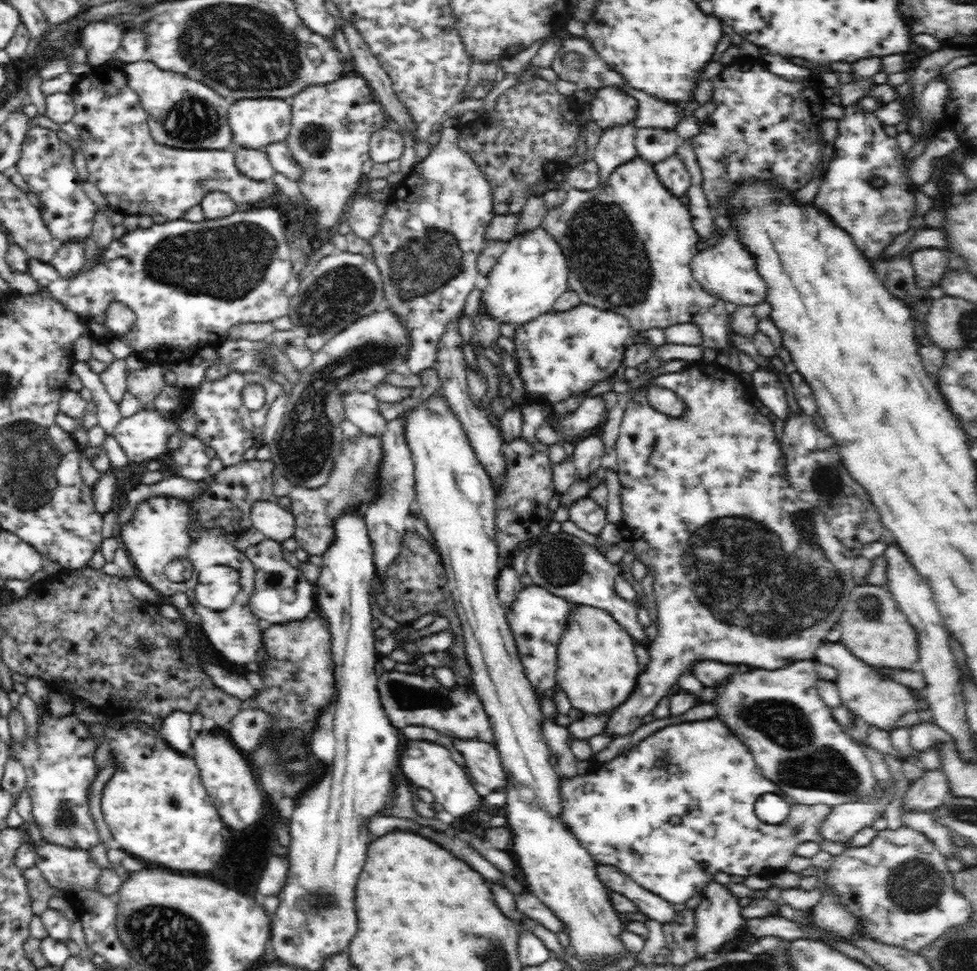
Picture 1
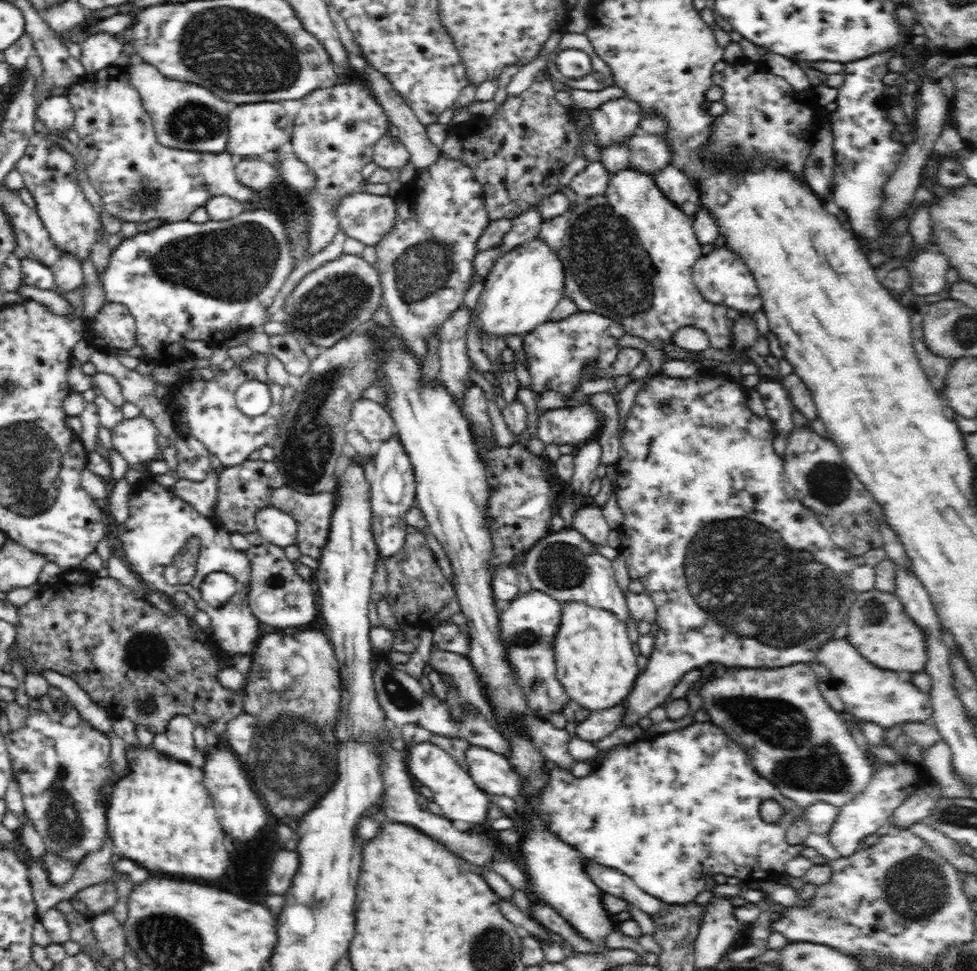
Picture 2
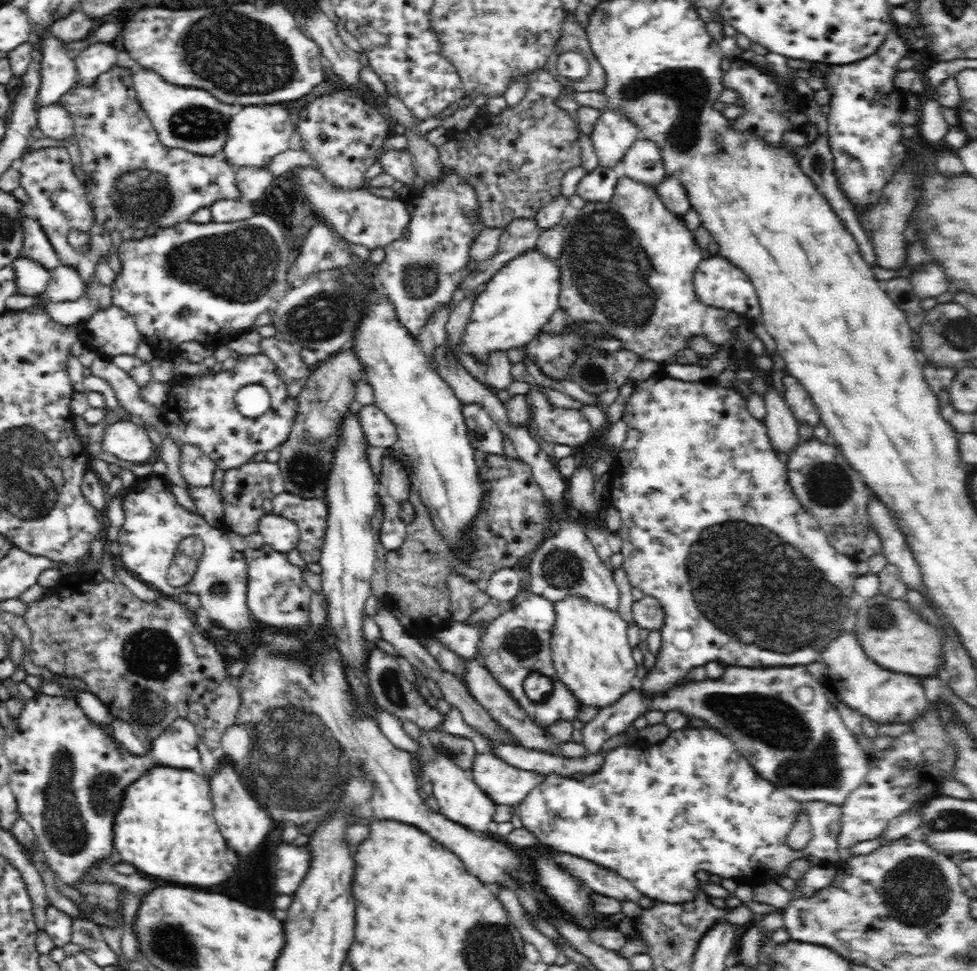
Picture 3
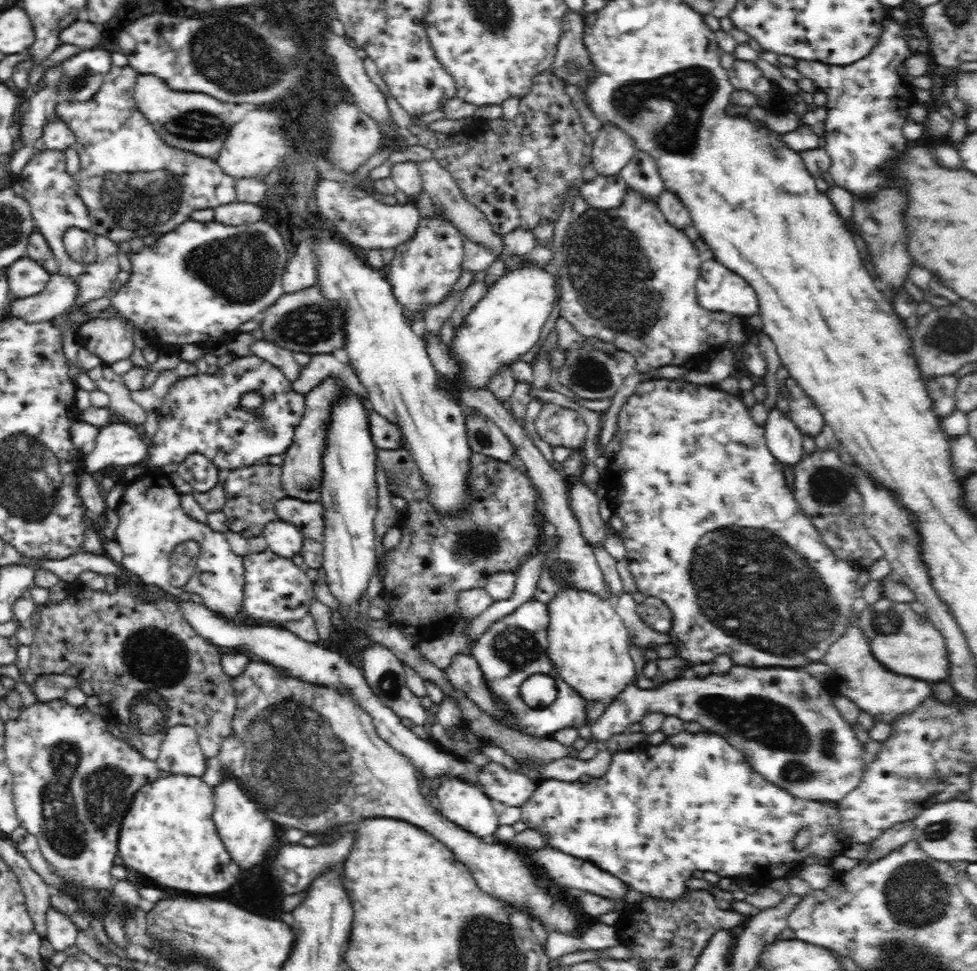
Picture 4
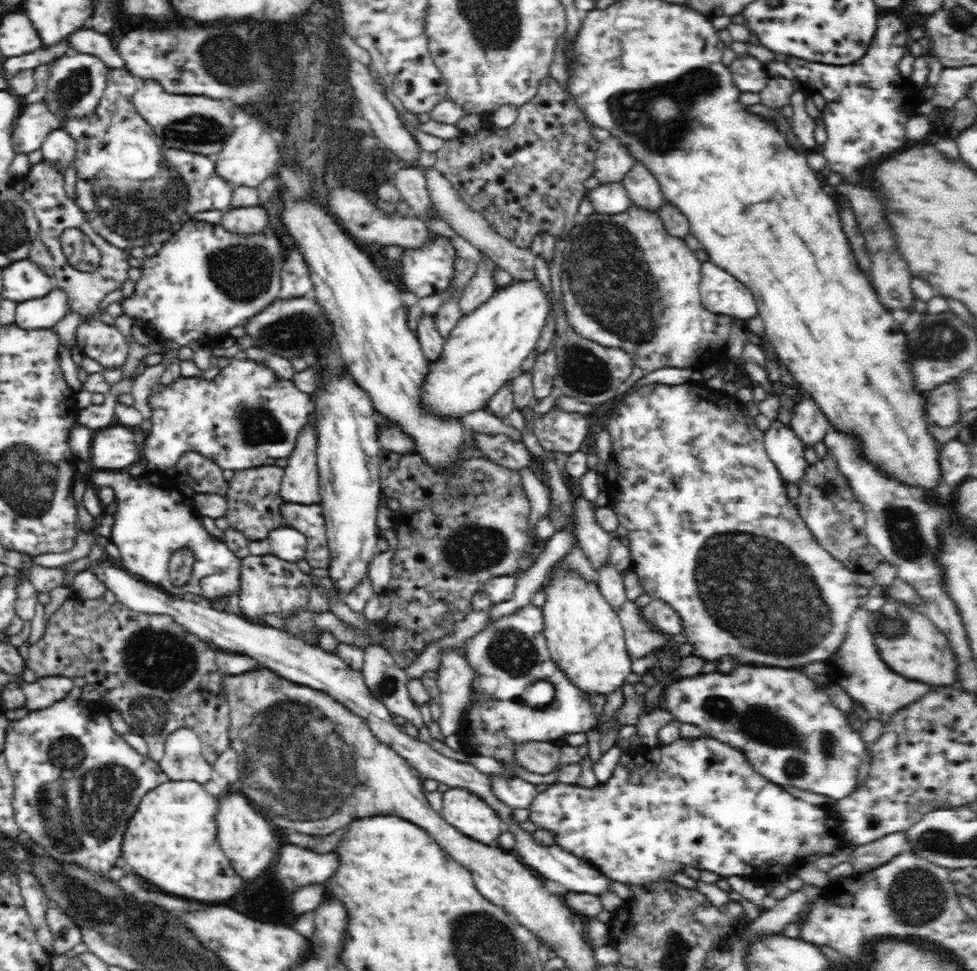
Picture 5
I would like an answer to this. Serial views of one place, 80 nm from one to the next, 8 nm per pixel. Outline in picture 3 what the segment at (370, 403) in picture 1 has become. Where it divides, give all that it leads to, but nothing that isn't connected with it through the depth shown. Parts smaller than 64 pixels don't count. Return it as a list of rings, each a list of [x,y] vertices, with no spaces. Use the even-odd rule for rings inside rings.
[[[374,404],[361,407],[358,411],[362,431],[371,447],[390,450],[397,446],[396,426]]]

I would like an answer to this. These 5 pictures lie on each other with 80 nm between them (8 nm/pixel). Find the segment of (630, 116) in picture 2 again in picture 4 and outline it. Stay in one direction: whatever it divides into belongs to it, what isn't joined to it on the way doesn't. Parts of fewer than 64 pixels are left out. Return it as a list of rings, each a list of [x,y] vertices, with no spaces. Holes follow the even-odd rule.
[[[606,123],[593,137],[592,164],[599,175],[621,174],[625,164],[636,154],[631,136],[615,124]]]

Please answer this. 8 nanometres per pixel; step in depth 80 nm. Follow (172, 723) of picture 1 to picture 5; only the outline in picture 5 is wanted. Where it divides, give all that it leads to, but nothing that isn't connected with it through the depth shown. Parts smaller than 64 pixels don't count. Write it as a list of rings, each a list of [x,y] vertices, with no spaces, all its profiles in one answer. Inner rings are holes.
[[[187,728],[176,729],[166,737],[164,756],[158,763],[172,781],[196,781],[204,785],[212,778],[213,766],[203,757],[200,739],[193,730]]]

